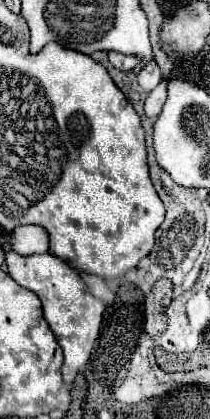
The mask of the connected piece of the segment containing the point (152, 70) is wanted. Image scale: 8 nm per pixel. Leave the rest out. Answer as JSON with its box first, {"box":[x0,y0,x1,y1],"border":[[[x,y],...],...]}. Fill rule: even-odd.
{"box":[139,61,161,93],"border":[[[149,61],[141,71],[139,71],[139,85],[143,87],[143,91],[145,93],[151,93],[157,85],[159,85],[159,81],[161,81],[161,71],[159,71],[159,67],[157,67],[157,63],[155,61]]]}

